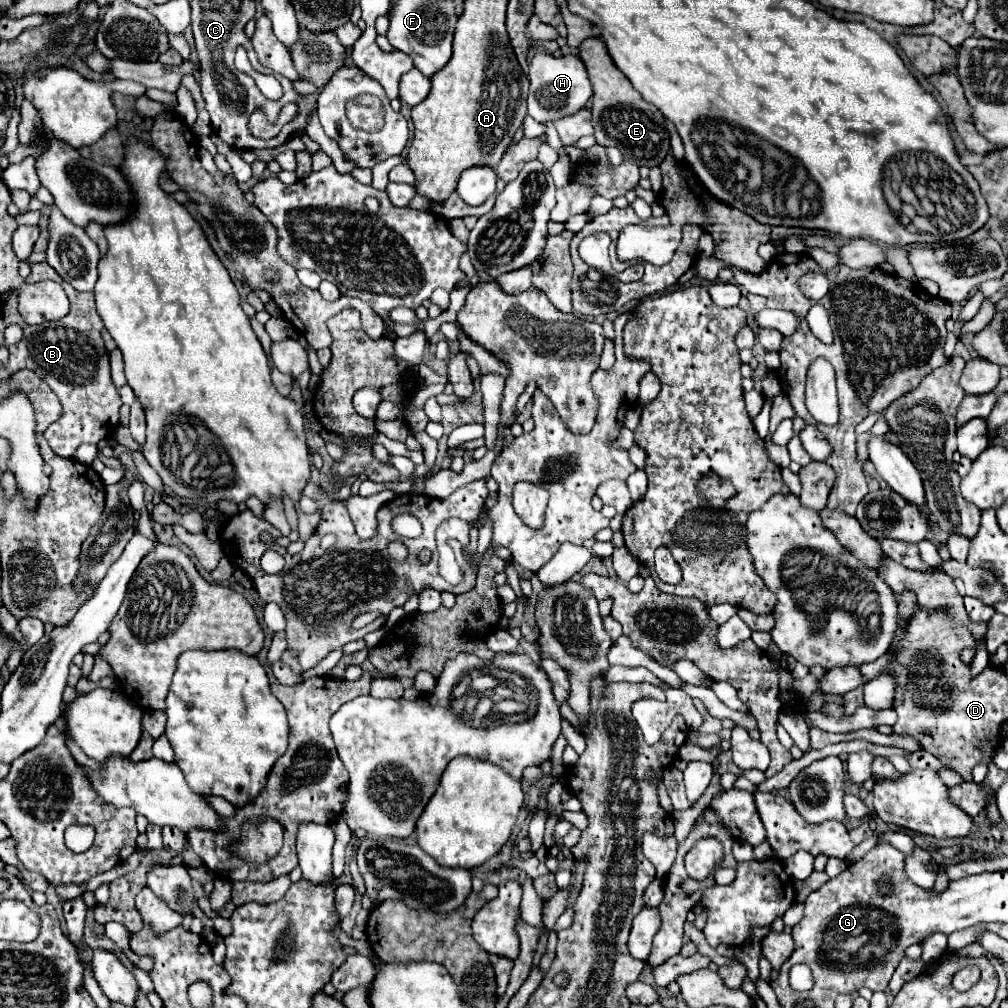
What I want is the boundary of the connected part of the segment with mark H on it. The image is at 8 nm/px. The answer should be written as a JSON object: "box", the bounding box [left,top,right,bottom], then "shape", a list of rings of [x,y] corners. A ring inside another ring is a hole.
{"box":[529,52,593,124],"shape":[[[537,52],[529,64],[529,116],[537,122],[547,124],[565,116],[571,116],[585,108],[593,90],[589,78],[585,76],[585,66],[579,56],[561,56],[555,58],[545,52]]]}

